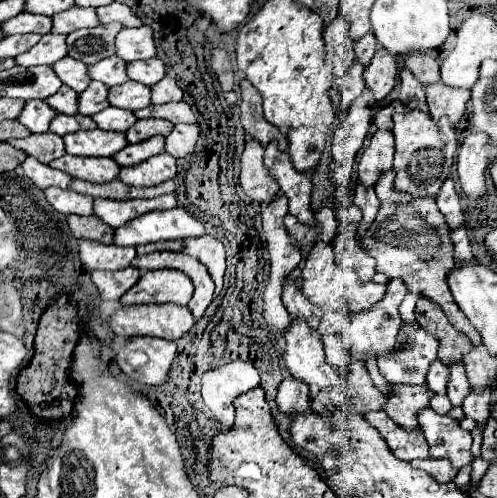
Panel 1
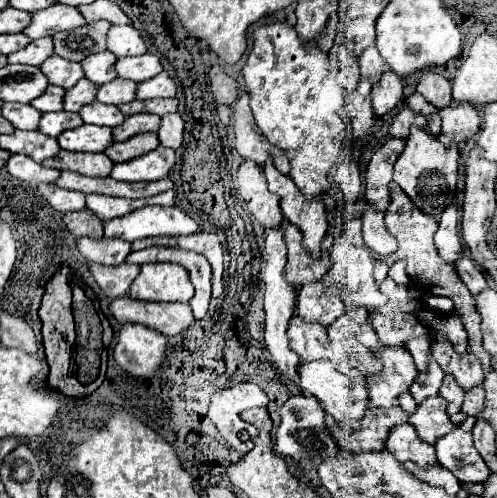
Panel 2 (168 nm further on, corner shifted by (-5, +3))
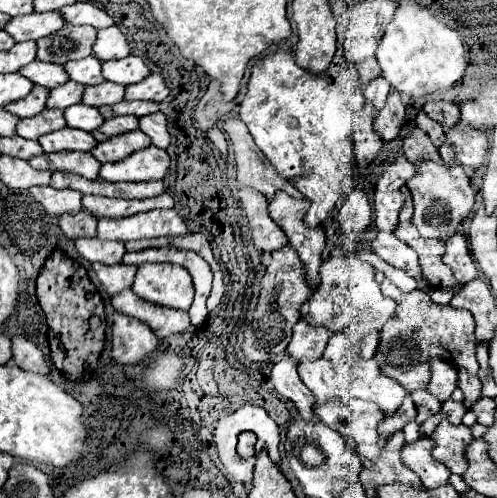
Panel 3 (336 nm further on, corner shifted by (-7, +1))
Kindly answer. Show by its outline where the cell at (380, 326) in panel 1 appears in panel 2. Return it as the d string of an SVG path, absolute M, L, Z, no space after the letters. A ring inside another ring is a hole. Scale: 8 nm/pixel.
M392 347L384 349L378 357L382 359L384 367L378 381L368 381L370 407L400 407L398 397L410 389L418 375L414 361L408 353Z

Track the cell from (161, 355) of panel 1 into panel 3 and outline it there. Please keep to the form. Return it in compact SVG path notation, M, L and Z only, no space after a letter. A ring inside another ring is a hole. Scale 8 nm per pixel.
M114 315L112 327L112 359L120 365L138 365L158 347L158 337L152 329L132 317Z

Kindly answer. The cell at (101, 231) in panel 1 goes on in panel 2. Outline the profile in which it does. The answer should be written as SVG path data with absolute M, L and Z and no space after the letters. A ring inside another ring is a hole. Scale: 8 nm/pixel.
M90 209L74 211L64 215L64 223L68 231L74 237L92 237L92 239L102 239L102 221L90 213Z

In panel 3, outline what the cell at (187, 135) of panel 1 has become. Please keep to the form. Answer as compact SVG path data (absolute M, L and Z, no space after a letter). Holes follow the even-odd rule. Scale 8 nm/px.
M162 111L140 117L140 131L144 131L156 147L168 149L172 137L168 133L168 121L166 121L166 115Z

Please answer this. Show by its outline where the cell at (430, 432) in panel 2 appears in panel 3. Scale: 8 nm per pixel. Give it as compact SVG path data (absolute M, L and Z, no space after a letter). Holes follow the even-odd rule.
M446 417L440 421L440 425L430 435L434 439L432 457L440 463L444 463L452 473L462 475L466 471L466 459L464 459L464 447L470 443L472 433L466 425L452 425L446 423Z

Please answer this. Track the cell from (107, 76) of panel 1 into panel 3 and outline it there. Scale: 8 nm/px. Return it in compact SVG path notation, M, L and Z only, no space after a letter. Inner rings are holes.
M94 55L80 61L70 61L64 65L64 69L68 71L72 81L78 81L82 85L100 85L106 81L102 75L102 61L94 59Z

